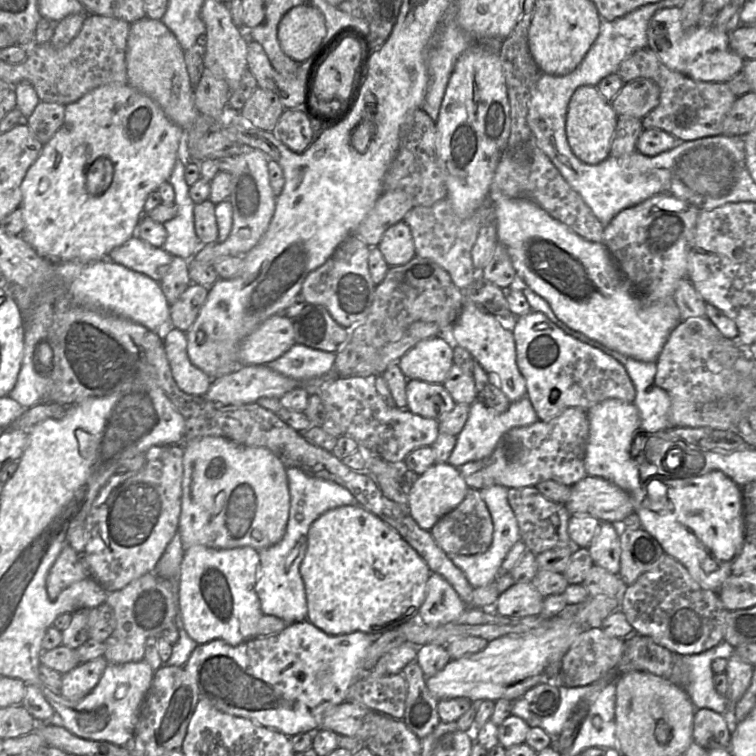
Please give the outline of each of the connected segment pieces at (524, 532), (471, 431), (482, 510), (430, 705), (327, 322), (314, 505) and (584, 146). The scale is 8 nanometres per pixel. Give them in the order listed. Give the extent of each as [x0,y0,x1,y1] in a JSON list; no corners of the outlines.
[[508,486,572,555],[447,396,539,468],[430,488,493,555],[402,661,440,739],[294,304,350,354],[255,468,358,624],[565,85,618,164]]

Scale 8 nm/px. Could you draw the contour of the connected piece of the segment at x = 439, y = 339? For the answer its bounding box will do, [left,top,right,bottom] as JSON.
[397,334,454,384]

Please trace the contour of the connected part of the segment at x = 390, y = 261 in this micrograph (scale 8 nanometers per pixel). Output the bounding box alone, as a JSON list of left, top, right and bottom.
[378,221,416,267]

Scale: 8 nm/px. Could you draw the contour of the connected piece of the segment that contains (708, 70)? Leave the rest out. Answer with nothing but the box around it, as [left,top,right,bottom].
[647,7,745,82]

